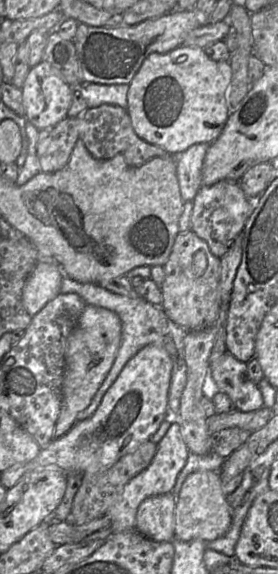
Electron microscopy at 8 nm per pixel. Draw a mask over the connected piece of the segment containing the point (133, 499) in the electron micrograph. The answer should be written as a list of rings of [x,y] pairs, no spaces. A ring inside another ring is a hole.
[[[172,423],[157,444],[157,451],[150,465],[124,486],[115,502],[107,509],[105,516],[111,519],[112,535],[136,530],[136,514],[143,500],[151,496],[172,493],[178,474],[187,462],[188,454],[189,449],[182,438],[179,423]]]

